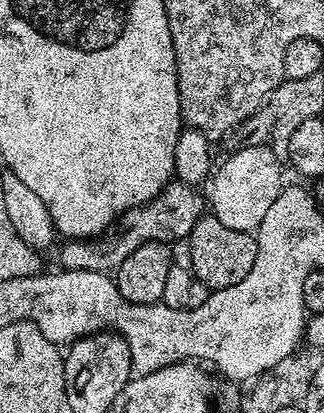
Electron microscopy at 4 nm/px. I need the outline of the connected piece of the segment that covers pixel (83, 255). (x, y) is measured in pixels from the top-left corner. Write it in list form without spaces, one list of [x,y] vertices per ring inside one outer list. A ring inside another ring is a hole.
[[[173,180],[165,186],[163,192],[154,196],[154,200],[145,202],[142,206],[135,206],[119,215],[111,232],[87,240],[68,240],[60,250],[59,265],[65,270],[99,270],[101,272],[114,272],[142,244],[147,242],[183,243],[189,232],[198,224],[198,220],[205,213],[206,202],[200,199],[195,185]]]

